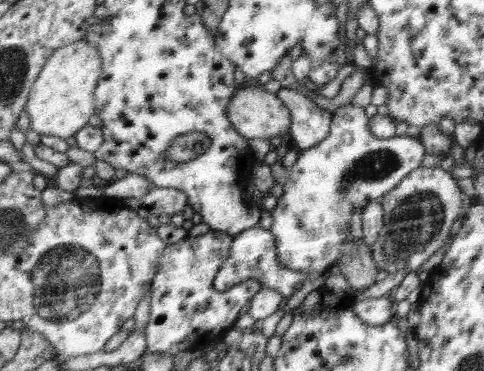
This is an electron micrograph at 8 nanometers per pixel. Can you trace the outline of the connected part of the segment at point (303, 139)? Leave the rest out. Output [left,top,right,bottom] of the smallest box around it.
[276,88,333,150]

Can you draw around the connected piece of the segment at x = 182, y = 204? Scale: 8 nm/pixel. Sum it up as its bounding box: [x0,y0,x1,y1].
[142,187,189,219]

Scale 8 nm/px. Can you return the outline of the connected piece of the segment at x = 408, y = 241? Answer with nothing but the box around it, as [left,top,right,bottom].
[371,167,462,274]

